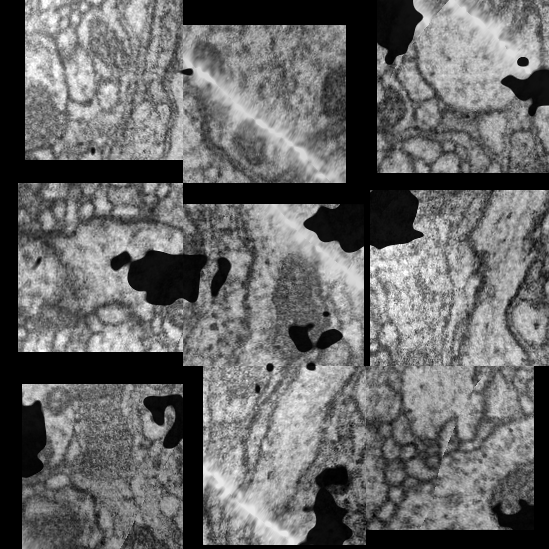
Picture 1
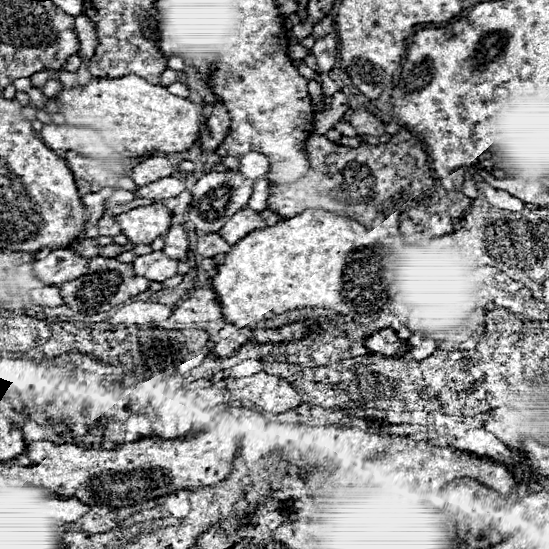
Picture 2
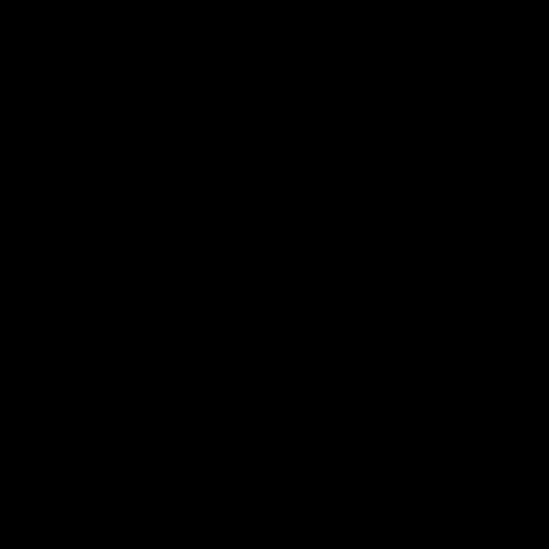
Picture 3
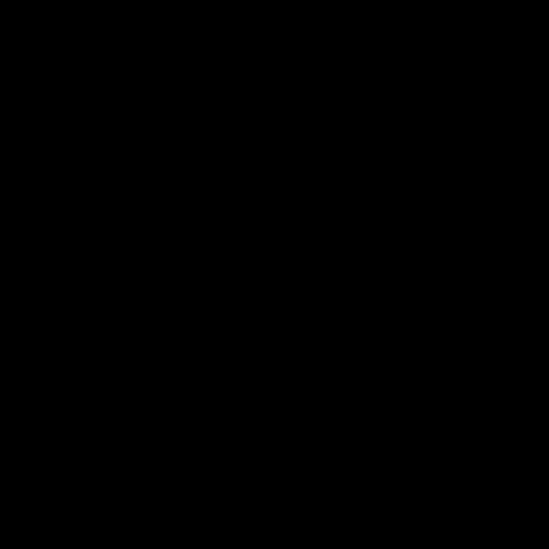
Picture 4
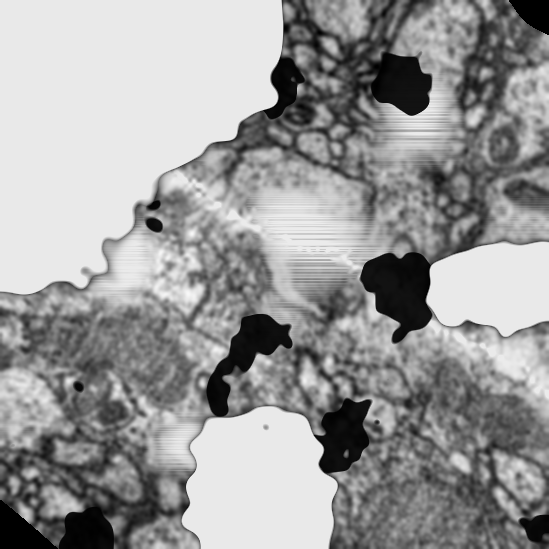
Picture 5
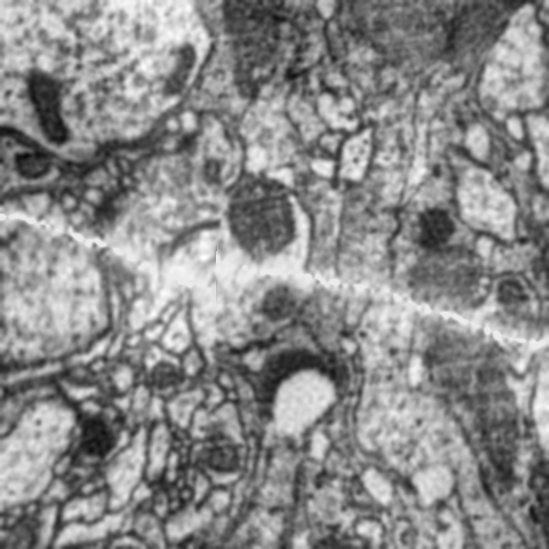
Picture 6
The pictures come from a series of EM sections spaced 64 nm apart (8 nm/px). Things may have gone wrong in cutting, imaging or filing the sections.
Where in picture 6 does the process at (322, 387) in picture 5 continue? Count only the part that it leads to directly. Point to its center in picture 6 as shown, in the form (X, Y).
(357, 150)

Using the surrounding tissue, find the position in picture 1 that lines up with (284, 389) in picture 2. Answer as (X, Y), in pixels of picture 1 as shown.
(229, 463)

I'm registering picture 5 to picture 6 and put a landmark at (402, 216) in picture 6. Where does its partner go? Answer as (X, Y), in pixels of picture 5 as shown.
(241, 382)

